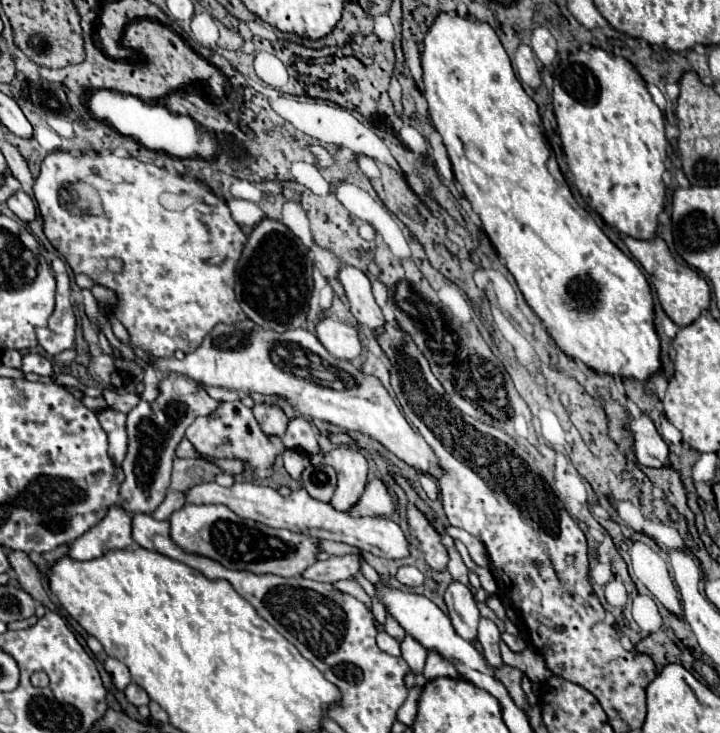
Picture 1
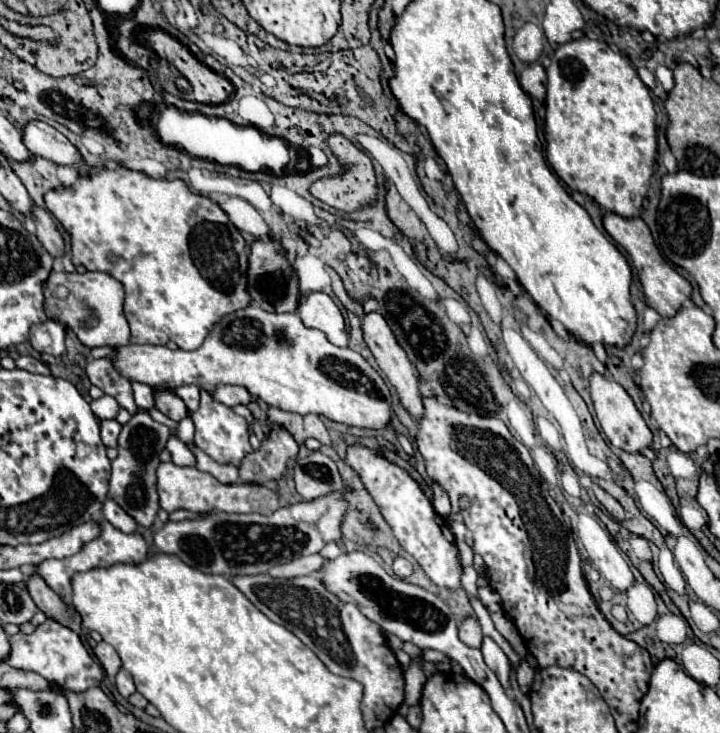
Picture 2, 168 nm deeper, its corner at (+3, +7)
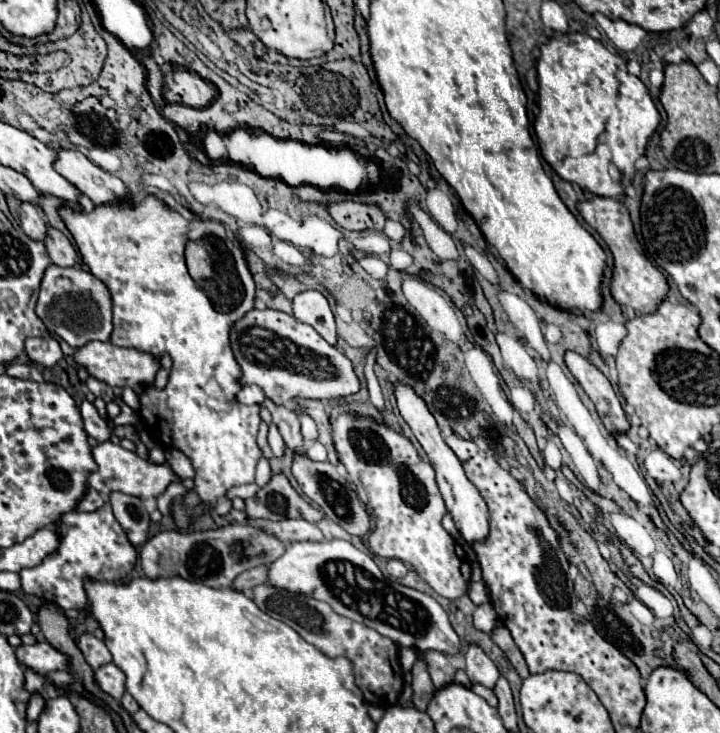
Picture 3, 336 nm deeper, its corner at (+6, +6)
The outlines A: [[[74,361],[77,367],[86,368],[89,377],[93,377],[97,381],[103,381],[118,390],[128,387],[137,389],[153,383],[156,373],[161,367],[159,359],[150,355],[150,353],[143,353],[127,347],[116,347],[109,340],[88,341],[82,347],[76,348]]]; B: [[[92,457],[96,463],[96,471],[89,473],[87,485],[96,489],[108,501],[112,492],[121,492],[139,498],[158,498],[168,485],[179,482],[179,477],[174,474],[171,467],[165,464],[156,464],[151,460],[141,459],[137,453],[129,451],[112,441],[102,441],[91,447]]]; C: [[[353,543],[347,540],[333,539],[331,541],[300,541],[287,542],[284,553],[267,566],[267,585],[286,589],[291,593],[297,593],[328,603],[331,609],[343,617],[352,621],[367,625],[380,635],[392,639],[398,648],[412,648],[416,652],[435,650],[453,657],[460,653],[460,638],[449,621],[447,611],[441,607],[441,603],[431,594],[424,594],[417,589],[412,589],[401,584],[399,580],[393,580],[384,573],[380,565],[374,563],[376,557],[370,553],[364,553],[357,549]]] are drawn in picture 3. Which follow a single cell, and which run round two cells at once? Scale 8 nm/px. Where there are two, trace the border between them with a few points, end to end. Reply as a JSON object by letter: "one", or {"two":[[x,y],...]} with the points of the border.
{"A":"one","B":"one","C":"one"}

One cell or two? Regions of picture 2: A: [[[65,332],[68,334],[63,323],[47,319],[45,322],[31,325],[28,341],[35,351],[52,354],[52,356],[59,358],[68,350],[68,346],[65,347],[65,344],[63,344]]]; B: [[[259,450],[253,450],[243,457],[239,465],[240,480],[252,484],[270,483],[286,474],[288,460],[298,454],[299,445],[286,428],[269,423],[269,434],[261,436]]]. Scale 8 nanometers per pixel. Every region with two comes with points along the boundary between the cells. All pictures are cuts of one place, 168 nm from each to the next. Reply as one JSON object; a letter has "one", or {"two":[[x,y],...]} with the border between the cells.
{"A":"one","B":"one"}

